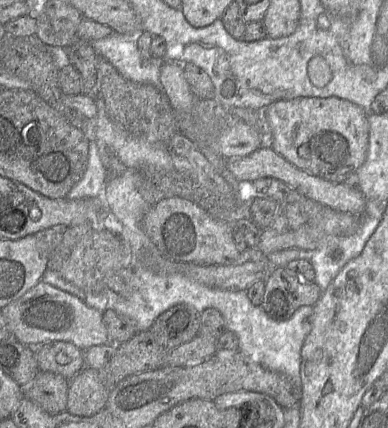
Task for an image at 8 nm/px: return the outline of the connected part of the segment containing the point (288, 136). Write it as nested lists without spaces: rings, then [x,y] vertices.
[[[299,97],[279,100],[264,109],[272,133],[271,148],[297,168],[325,180],[344,184],[349,175],[364,163],[368,148],[367,112],[360,106],[338,97]]]

